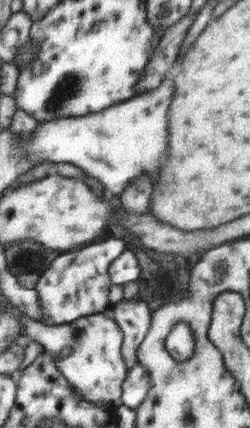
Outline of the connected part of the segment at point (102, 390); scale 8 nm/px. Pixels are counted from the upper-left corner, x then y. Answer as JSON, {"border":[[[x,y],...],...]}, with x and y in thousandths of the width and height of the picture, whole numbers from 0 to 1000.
{"border":[[[444,727],[328,741],[304,750],[192,759],[76,729],[108,794],[148,799],[216,829],[232,862],[280,890],[296,914],[360,942],[408,942],[436,956],[488,951],[488,900],[516,876],[492,829],[500,780]]]}

